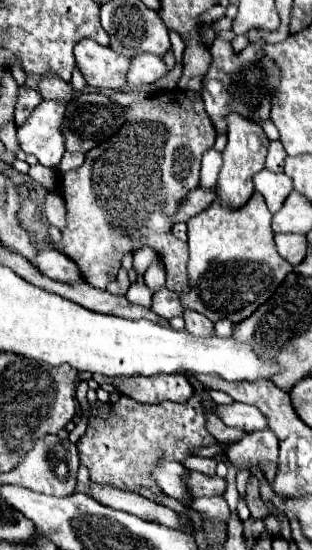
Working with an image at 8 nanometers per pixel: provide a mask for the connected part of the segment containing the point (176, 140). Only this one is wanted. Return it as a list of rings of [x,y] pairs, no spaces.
[[[157,92],[145,98],[143,102],[127,106],[125,110],[129,114],[125,126],[111,140],[99,144],[95,150],[89,150],[81,168],[63,174],[59,180],[63,200],[67,204],[67,226],[63,230],[61,252],[65,252],[79,266],[85,282],[105,290],[107,282],[115,280],[121,266],[121,258],[129,252],[149,246],[159,254],[165,266],[167,288],[173,292],[185,292],[185,288],[189,286],[189,252],[187,244],[171,232],[173,216],[187,192],[199,186],[201,156],[207,148],[213,146],[215,128],[207,118],[203,100],[197,96],[187,96],[185,92]]]

